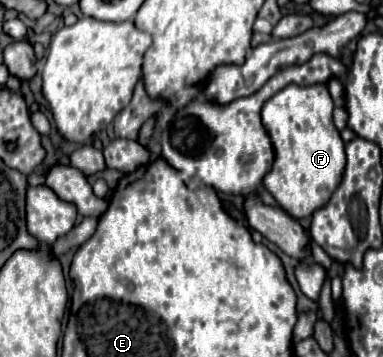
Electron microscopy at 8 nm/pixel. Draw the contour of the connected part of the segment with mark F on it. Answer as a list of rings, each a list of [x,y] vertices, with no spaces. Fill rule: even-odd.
[[[288,84],[262,106],[262,124],[274,146],[274,162],[264,176],[264,186],[296,220],[322,208],[344,172],[344,142],[332,122],[332,110],[334,102],[326,84]]]

